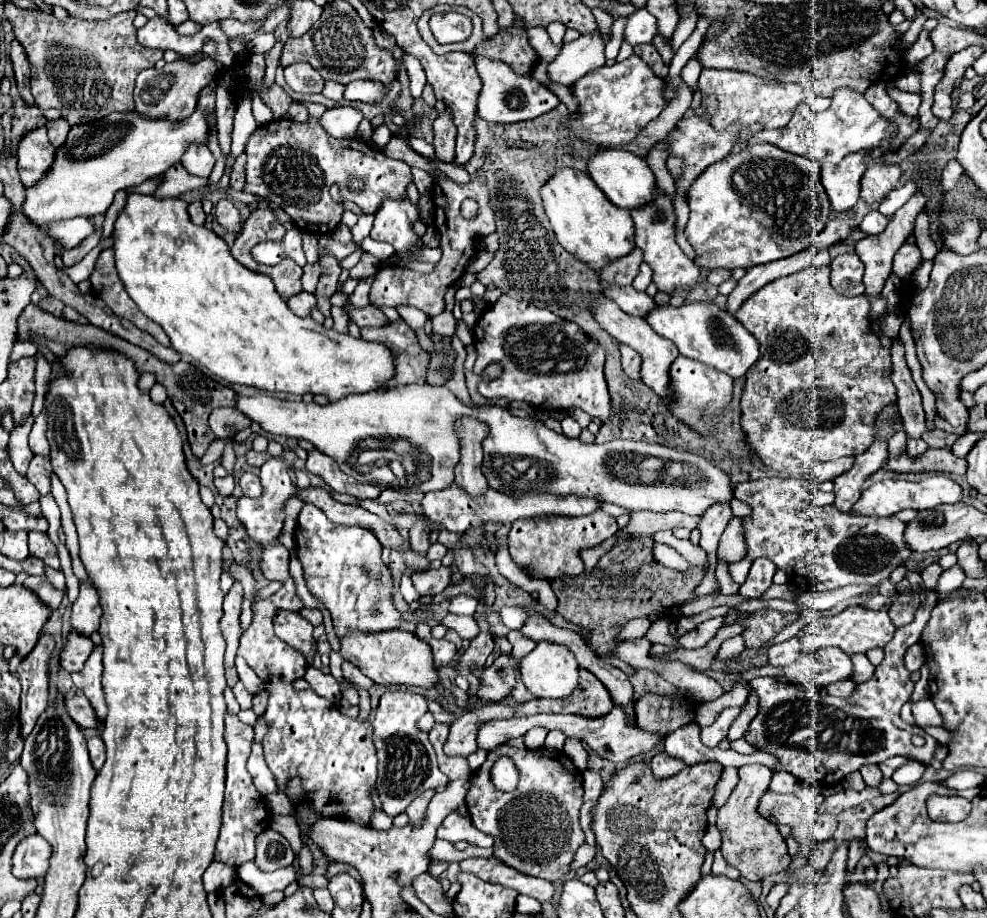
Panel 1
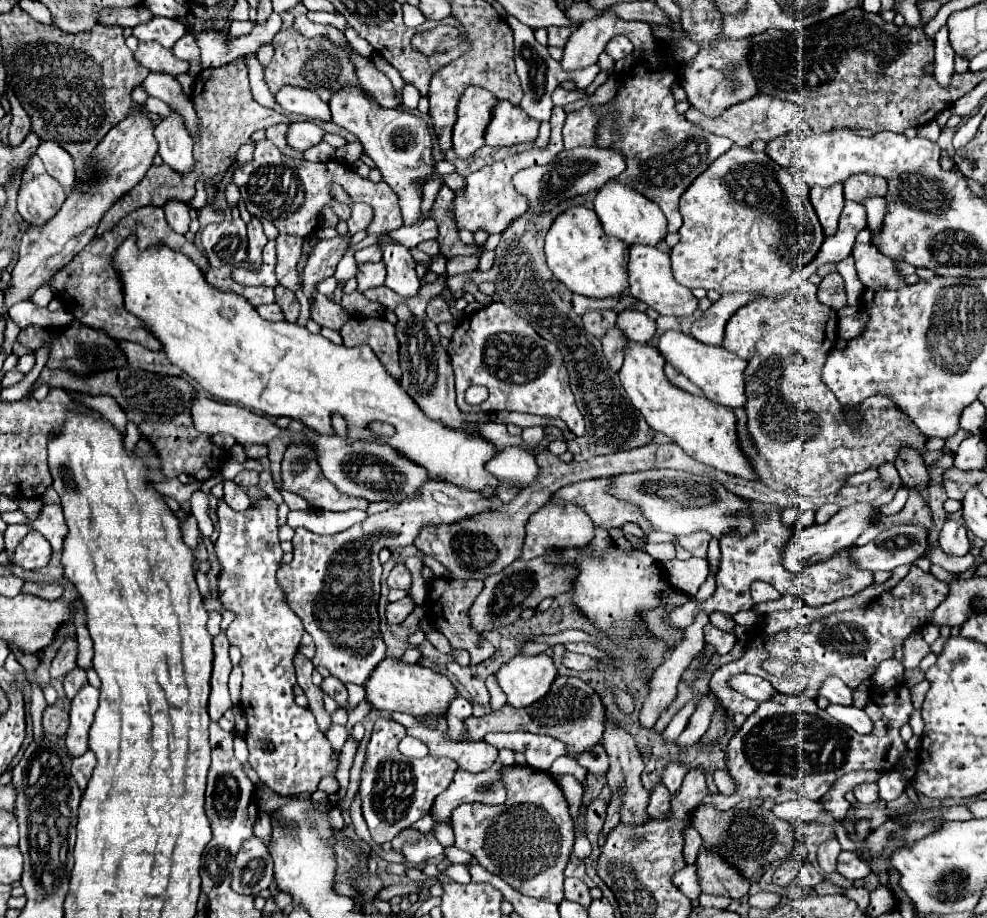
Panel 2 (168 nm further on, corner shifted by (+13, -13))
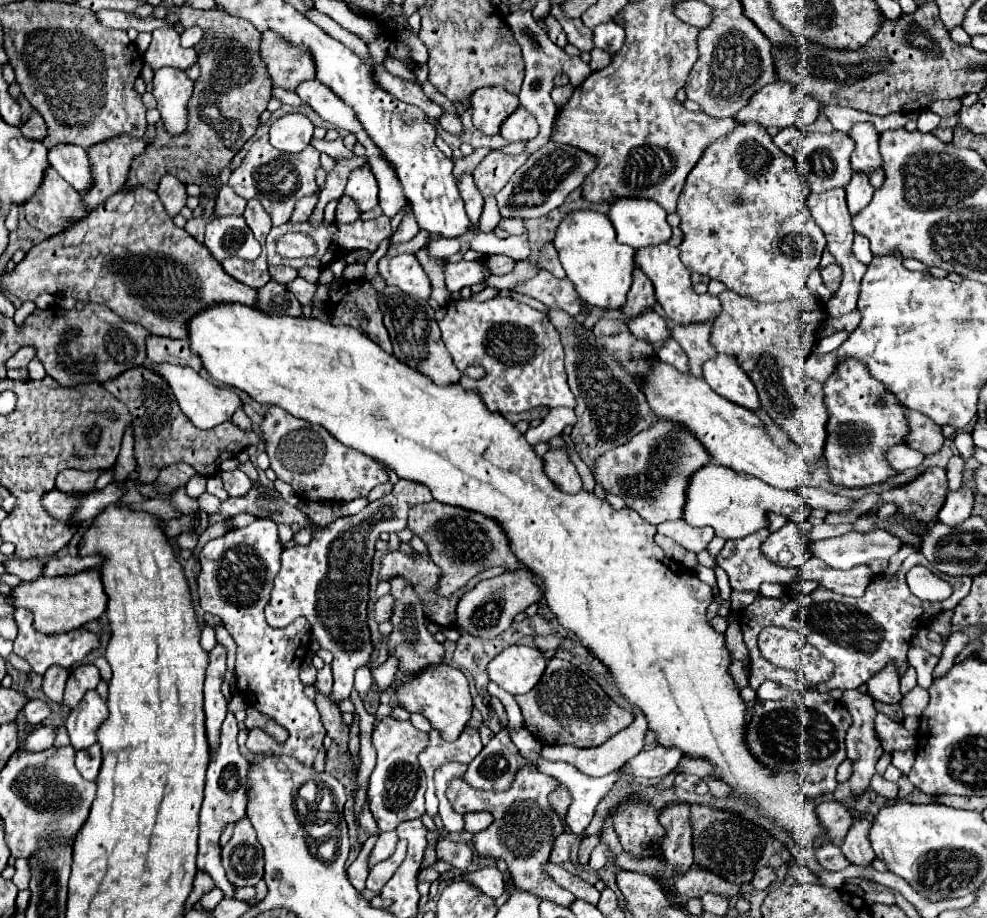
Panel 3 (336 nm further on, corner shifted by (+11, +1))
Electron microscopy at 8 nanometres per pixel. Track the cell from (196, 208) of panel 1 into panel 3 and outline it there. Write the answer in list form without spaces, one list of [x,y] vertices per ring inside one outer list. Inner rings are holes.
[[[171,174],[163,176],[163,180],[159,182],[159,188],[157,188],[157,194],[159,194],[159,198],[171,218],[175,218],[187,204],[185,186]]]

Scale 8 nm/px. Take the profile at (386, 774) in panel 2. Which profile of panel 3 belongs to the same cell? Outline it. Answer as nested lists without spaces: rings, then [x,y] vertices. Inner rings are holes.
[[[385,716],[373,730],[373,746],[377,750],[377,766],[369,780],[369,810],[381,832],[395,830],[401,822],[421,818],[425,814],[425,776],[419,766],[419,754],[429,746],[425,732],[413,728],[411,720],[397,720]]]

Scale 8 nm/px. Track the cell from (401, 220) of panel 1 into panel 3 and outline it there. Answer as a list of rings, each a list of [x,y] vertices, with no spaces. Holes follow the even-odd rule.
[[[399,254],[385,256],[379,260],[379,274],[385,278],[389,286],[401,288],[405,294],[419,296],[423,300],[431,294],[431,284],[427,274],[423,272],[415,254]]]

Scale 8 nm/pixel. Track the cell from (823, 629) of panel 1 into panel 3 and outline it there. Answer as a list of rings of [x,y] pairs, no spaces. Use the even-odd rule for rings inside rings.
[[[913,552],[901,564],[901,568],[897,570],[895,576],[891,576],[891,578],[875,576],[861,598],[841,596],[841,594],[831,592],[823,586],[819,586],[815,592],[811,592],[809,598],[795,594],[795,592],[785,592],[785,596],[781,596],[781,602],[779,602],[779,598],[757,596],[757,600],[745,608],[743,618],[741,618],[743,640],[749,648],[749,664],[747,664],[749,686],[753,690],[757,690],[765,678],[775,680],[773,666],[759,666],[757,634],[765,626],[781,626],[781,628],[795,630],[795,632],[803,634],[811,646],[815,646],[827,660],[833,662],[833,668],[835,668],[833,676],[829,680],[817,684],[819,692],[827,692],[831,688],[841,688],[841,690],[859,688],[873,674],[877,674],[889,660],[895,660],[899,664],[899,674],[903,674],[907,668],[907,650],[911,646],[913,632],[919,626],[927,626],[935,614],[953,610],[955,604],[959,604],[959,600],[963,596],[967,596],[967,592],[971,588],[971,576],[949,576],[953,594],[943,602],[923,602],[911,594],[911,590],[905,582],[907,570],[916,565],[923,565],[934,571],[934,566],[925,560],[925,556],[921,552]]]

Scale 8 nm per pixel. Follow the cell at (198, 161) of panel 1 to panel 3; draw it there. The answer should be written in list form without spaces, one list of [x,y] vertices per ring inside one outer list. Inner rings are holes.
[[[159,68],[153,78],[153,96],[161,112],[163,128],[171,136],[187,132],[187,104],[193,94],[193,80],[185,70]]]

